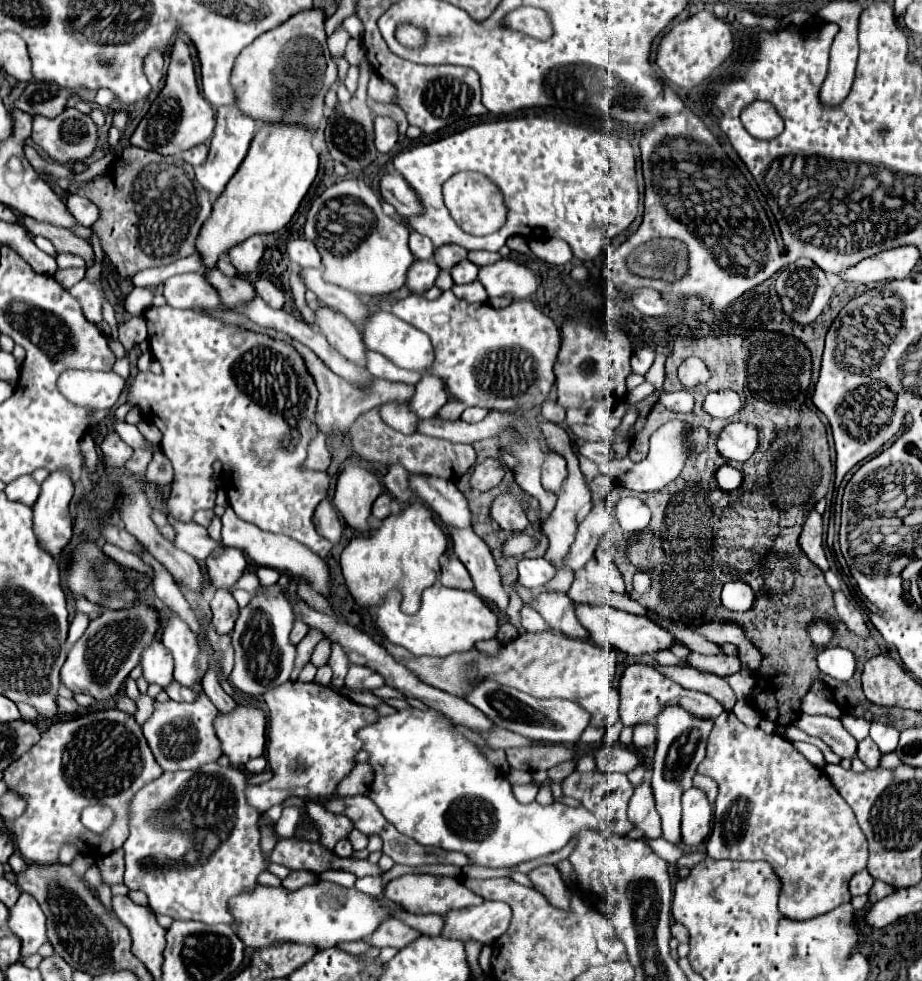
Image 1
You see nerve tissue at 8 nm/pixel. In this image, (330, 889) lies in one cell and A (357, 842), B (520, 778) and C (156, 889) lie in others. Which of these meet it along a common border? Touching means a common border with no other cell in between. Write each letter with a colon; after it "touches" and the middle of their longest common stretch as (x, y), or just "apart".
A: apart
B: apart
C: touches (235, 896)

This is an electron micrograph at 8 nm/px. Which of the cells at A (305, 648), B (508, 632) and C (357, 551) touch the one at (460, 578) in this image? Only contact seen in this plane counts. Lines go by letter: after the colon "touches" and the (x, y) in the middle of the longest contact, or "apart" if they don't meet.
A: apart
B: apart
C: touches (439, 569)

